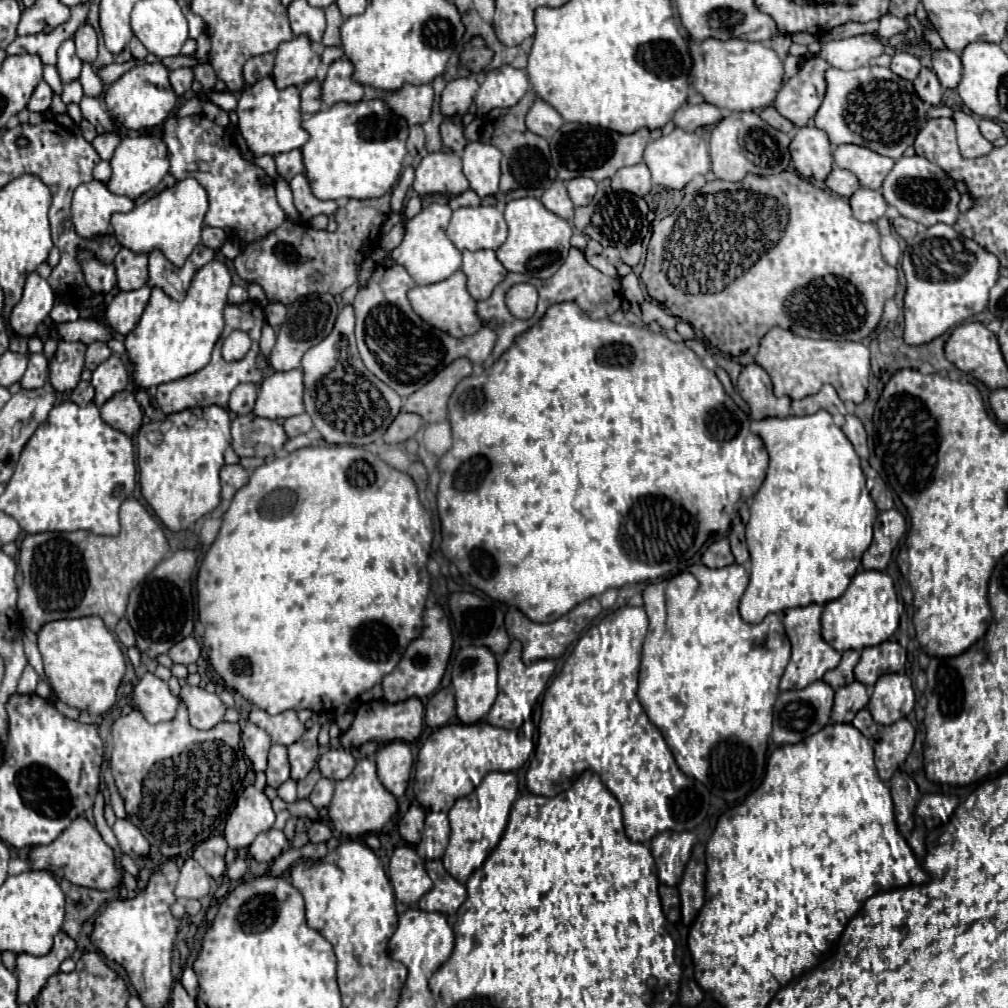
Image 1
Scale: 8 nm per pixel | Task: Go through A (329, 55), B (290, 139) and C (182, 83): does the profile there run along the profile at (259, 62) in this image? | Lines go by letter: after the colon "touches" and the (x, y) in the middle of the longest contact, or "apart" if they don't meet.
A: apart
B: touches (259, 80)
C: apart

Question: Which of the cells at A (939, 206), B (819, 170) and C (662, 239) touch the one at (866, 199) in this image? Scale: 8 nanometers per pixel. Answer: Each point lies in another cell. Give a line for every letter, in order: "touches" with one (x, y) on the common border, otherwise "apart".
A: touches (884, 199)
B: apart
C: touches (857, 218)

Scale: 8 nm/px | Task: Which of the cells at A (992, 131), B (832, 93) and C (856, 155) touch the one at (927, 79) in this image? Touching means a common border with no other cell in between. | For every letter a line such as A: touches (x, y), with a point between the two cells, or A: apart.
A: apart
B: touches (919, 96)
C: apart

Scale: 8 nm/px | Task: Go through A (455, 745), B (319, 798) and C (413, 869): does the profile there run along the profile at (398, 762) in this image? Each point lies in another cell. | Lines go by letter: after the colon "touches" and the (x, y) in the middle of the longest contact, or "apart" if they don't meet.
A: touches (412, 768)
B: apart
C: apart

